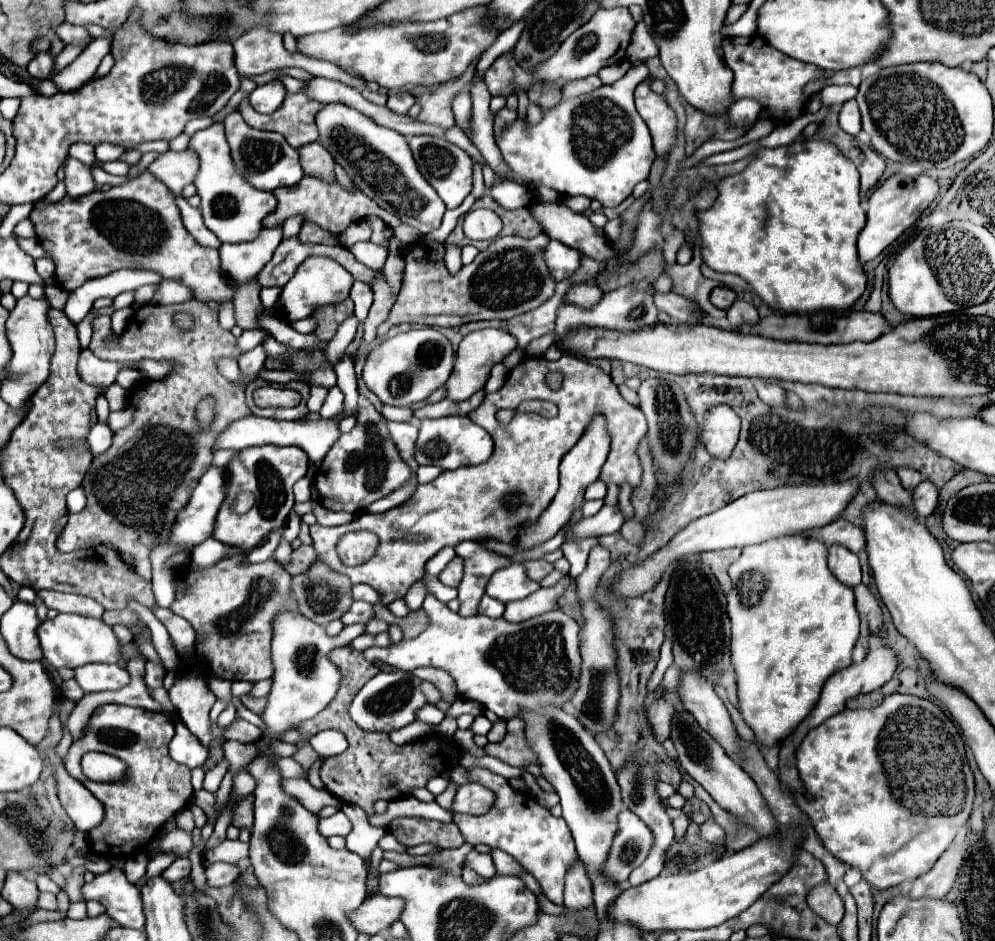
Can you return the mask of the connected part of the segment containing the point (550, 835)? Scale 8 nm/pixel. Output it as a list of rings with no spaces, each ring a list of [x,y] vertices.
[[[472,767],[468,769],[468,781],[480,783],[494,791],[496,799],[490,809],[490,813],[474,817],[474,815],[454,815],[456,825],[460,827],[466,843],[470,845],[490,845],[492,849],[506,851],[512,855],[528,873],[534,875],[534,879],[540,883],[542,893],[556,905],[562,905],[562,893],[564,893],[564,873],[566,869],[576,861],[578,853],[574,847],[572,833],[566,825],[566,821],[560,817],[554,817],[546,807],[542,807],[530,793],[514,791],[508,783],[508,779],[484,769],[484,767]]]

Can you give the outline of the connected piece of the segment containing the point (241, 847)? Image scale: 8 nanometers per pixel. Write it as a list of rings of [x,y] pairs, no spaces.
[[[224,839],[218,847],[206,849],[202,853],[202,863],[210,865],[214,861],[224,861],[224,863],[234,863],[236,865],[236,863],[240,863],[246,857],[248,857],[248,843]]]

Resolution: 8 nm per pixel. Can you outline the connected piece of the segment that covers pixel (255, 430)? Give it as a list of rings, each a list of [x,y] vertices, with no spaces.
[[[248,415],[248,417],[242,417],[242,419],[236,419],[232,421],[216,439],[214,447],[212,449],[244,449],[244,447],[252,447],[252,445],[266,445],[266,443],[272,443],[272,445],[298,445],[300,449],[304,449],[310,457],[310,463],[312,465],[318,465],[324,455],[328,453],[328,449],[336,443],[338,435],[340,435],[340,421],[344,419],[346,415],[342,417],[336,417],[336,419],[304,419],[304,421],[274,421],[274,419],[262,419],[262,417],[254,417],[254,415]]]

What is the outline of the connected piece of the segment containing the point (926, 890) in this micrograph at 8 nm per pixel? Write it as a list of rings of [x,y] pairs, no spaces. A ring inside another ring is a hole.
[[[956,839],[954,845],[942,853],[942,857],[934,863],[932,871],[924,873],[912,883],[912,889],[908,891],[910,899],[920,899],[920,897],[932,897],[932,899],[942,899],[946,893],[952,889],[956,881],[956,873],[960,869],[962,853],[966,851],[966,841]]]

